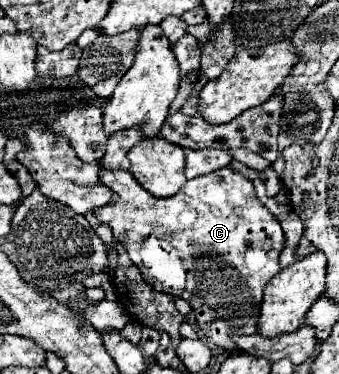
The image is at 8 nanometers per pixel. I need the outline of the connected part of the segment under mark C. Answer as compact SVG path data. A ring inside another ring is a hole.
M223 167L205 177L191 179L183 185L183 189L165 199L151 197L141 185L137 185L135 177L127 169L101 169L99 171L101 185L109 187L117 193L117 201L95 209L95 217L99 223L111 227L113 237L125 245L129 259L139 267L143 279L157 291L163 291L173 297L187 299L193 307L195 321L199 329L219 347L233 351L229 335L253 335L257 333L257 311L261 307L263 297L263 281L275 277L281 271L279 255L283 251L285 235L281 231L279 221L265 209L265 205L255 195L253 181L243 173Z

